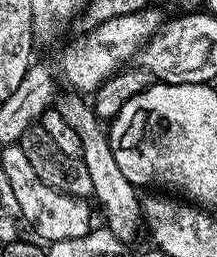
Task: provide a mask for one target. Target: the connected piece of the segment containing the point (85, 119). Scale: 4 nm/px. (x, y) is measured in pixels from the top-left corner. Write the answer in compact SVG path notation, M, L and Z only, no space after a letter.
M68 94L62 100L59 101L58 111L62 118L66 118L66 122L70 122L70 126L78 133L78 138L82 138L82 159L86 170L90 170L92 196L104 207L103 223L116 235L117 241L134 239L136 231L142 228L142 200L141 197L136 197L137 185L131 184L123 177L122 170L118 170L118 162L114 162L105 125L92 111L91 103L76 94Z

